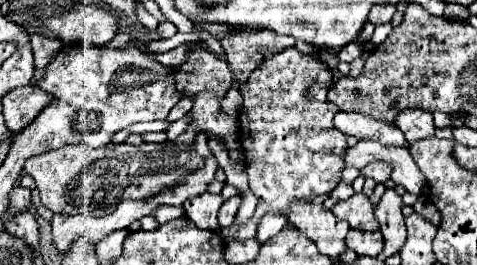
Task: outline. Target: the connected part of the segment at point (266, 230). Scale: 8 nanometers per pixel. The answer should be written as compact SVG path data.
M265 214L261 218L261 222L259 222L259 226L257 226L255 238L263 244L269 238L273 238L285 224L287 224L287 218L285 216L281 216L281 214Z

